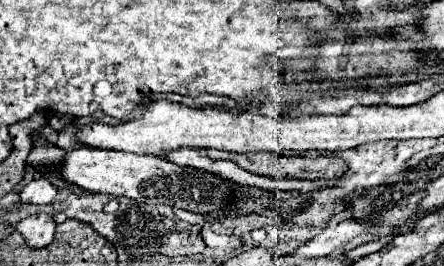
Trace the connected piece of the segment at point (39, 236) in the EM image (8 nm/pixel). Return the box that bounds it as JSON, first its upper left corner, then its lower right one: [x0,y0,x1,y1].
[16,213,56,247]

